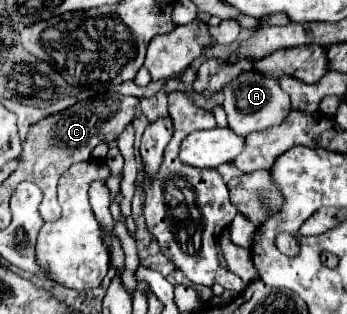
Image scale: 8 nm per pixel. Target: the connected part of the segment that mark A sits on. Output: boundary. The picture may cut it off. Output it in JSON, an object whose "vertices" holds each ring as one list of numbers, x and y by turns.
{"vertices":[[249,69,249,71,241,73,237,79,233,79,231,83,227,83,225,89,223,89,223,95,225,95,223,109,227,113,229,127,237,135,243,135,243,137,249,135,249,133,263,131,263,129,279,125,287,117,287,113,291,109,289,95,281,89,279,81,269,77,269,75,257,73,255,69]]}

